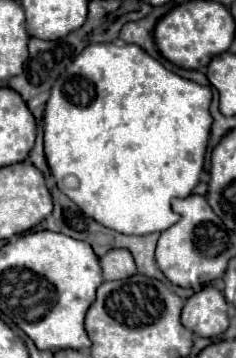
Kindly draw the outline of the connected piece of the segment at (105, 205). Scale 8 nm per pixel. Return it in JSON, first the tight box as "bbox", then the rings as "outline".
{"bbox":[43,43,213,235],"outline":[[[93,43],[87,45],[77,59],[59,75],[51,89],[51,97],[45,105],[45,117],[43,117],[43,127],[45,127],[45,157],[51,169],[51,175],[57,181],[57,187],[71,199],[75,201],[85,215],[93,217],[101,225],[125,233],[125,235],[147,235],[147,233],[161,233],[173,223],[179,221],[179,215],[171,209],[171,199],[173,197],[187,197],[193,187],[199,183],[199,175],[203,169],[203,159],[207,151],[207,139],[209,139],[209,129],[213,123],[213,117],[209,113],[209,103],[211,103],[211,89],[197,85],[195,81],[183,79],[177,73],[165,69],[157,59],[147,55],[139,45],[129,45],[129,43]]]}

